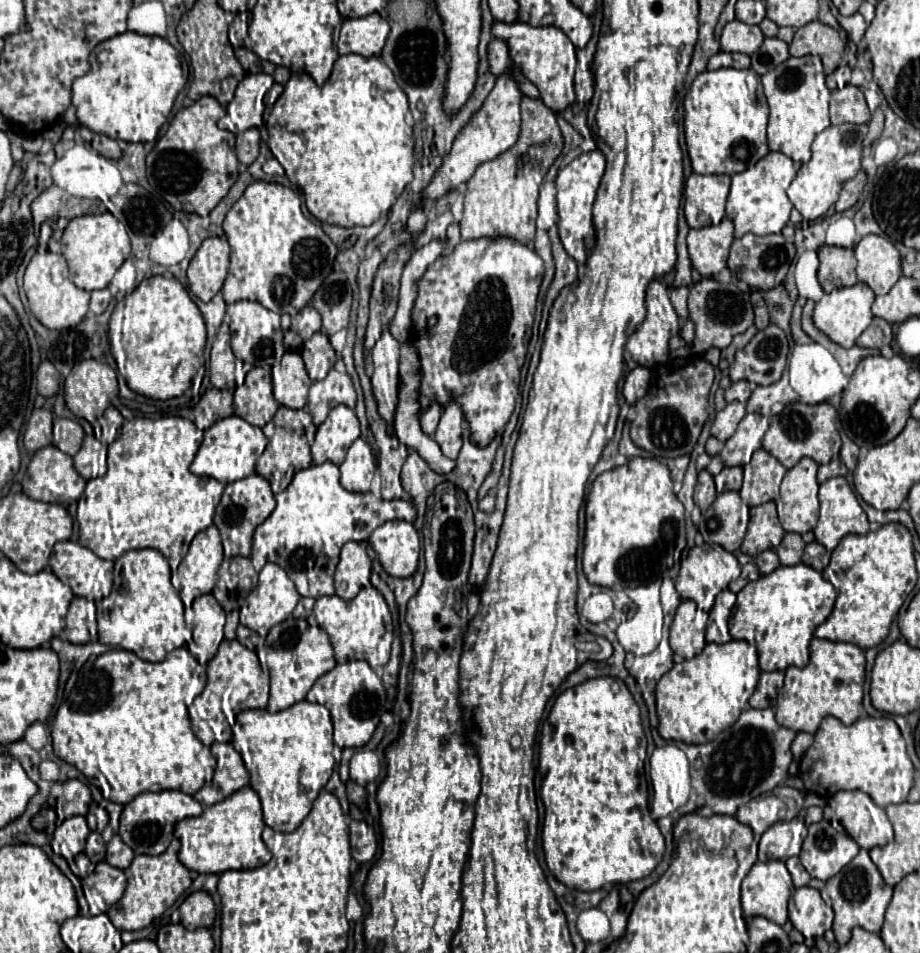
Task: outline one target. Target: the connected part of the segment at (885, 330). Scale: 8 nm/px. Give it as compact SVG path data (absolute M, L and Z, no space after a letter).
M873 318L873 324L859 336L857 346L863 348L881 348L883 344L893 340L893 328L879 318Z

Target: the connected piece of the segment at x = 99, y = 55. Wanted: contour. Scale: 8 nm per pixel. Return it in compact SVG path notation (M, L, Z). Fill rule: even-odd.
M127 30L97 44L89 54L89 64L89 72L73 82L71 102L77 108L79 124L87 126L97 134L111 136L113 140L153 142L159 134L159 128L167 122L179 90L187 84L179 52L161 36L141 36L137 32Z

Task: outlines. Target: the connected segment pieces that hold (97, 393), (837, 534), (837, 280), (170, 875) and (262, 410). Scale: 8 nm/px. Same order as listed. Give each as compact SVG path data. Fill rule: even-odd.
M83 360L65 378L63 392L67 408L95 426L111 398L119 394L117 374L105 362Z
M831 478L819 488L821 516L815 526L815 540L833 550L845 534L867 534L869 520L845 478Z
M821 246L819 254L819 282L825 292L831 292L841 286L853 286L857 282L855 276L855 254L849 248L837 246Z
M173 840L169 848L159 856L135 856L125 870L127 888L123 898L109 908L107 916L119 930L141 930L149 926L157 916L175 904L175 900L191 886L189 870L179 862L179 840Z
M253 368L245 382L235 390L235 414L253 426L265 426L277 412L279 404L273 398L271 372Z

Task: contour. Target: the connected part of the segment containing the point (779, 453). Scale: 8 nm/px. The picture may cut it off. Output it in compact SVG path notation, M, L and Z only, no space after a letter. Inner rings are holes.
M789 404L779 416L773 416L767 436L763 438L763 448L773 454L785 468L793 468L803 456L813 458L817 464L829 464L833 454L841 448L841 438L835 426L837 410L831 404Z

